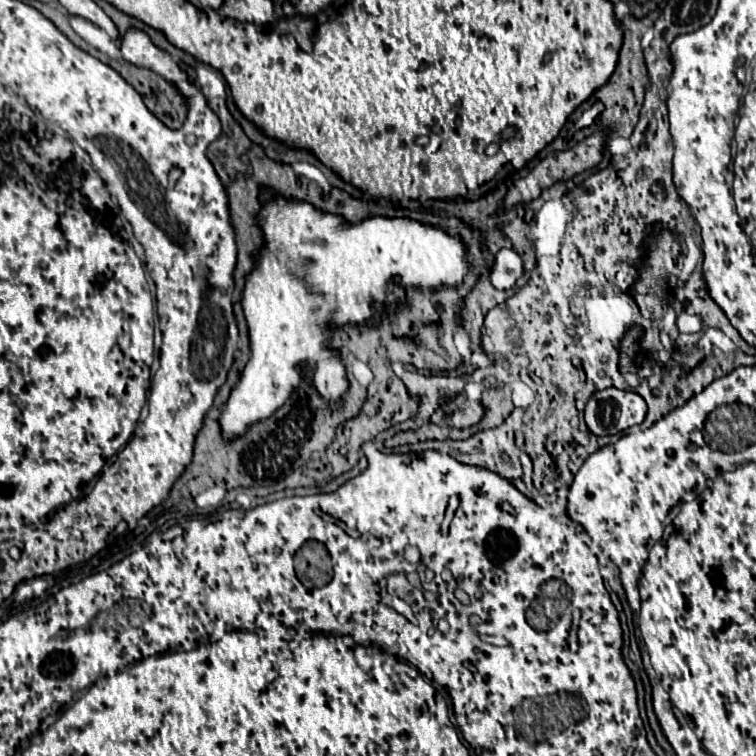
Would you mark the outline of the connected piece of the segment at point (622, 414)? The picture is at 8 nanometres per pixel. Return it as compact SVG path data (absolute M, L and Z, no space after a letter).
M608 387L596 391L586 403L586 425L594 435L616 435L646 417L646 401L630 389Z

